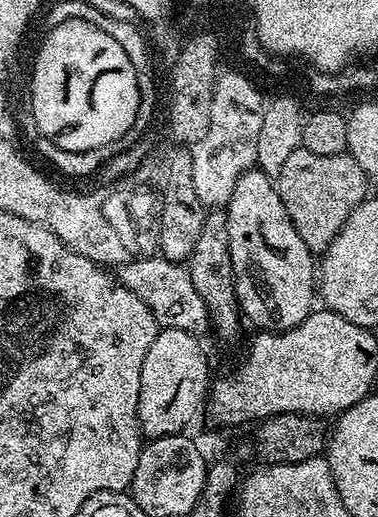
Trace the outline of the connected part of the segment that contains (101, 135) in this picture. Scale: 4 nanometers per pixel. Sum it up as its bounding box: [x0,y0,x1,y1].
[28,21,142,153]

